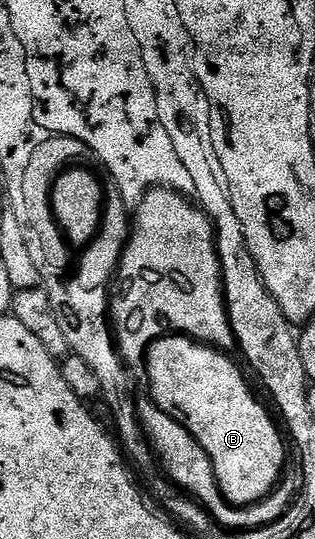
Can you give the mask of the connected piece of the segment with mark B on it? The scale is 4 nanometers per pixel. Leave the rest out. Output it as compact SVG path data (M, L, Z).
M179 334L161 336L159 340L155 340L152 345L148 347L146 353L146 365L148 364L148 386L146 386L146 388L147 391L151 393L153 402L161 408L162 411L165 411L166 414L176 419L181 426L185 427L194 439L196 439L202 446L202 450L206 450L206 454L209 455L209 458L213 462L213 472L216 475L218 484L220 485L221 494L225 496L231 504L237 506L249 506L256 505L261 500L266 499L271 495L273 489L280 483L281 476L284 475L284 467L286 463L286 449L284 450L285 437L282 435L282 432L282 437L280 437L280 432L276 429L276 424L272 421L271 414L268 413L258 401L256 401L255 394L248 389L248 384L244 381L244 376L240 373L239 366L236 365L232 359L233 357L229 355L229 353L221 352L218 348L211 348L209 344L199 343L186 336Z

